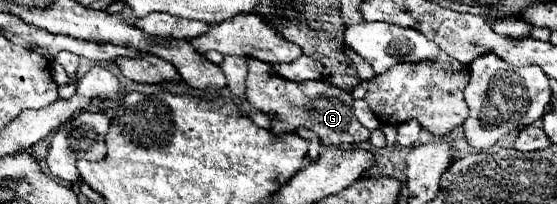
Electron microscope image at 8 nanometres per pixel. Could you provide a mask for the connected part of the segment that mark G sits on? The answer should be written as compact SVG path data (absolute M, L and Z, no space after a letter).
M247 58L247 64L247 102L259 112L273 116L271 132L275 136L295 132L297 128L309 128L325 146L347 146L369 140L371 132L359 124L357 116L353 114L353 98L345 90L323 80L289 82L285 78L273 76L269 64L255 58Z

